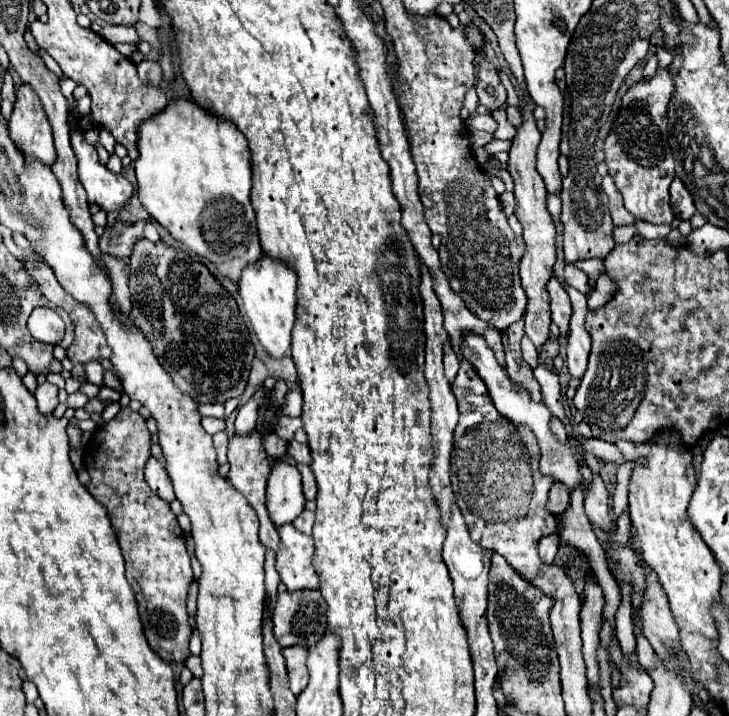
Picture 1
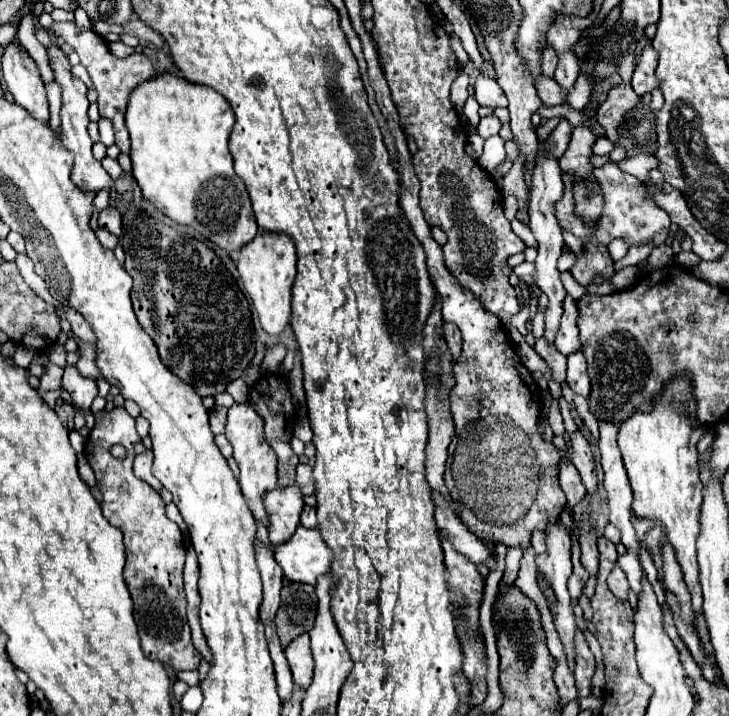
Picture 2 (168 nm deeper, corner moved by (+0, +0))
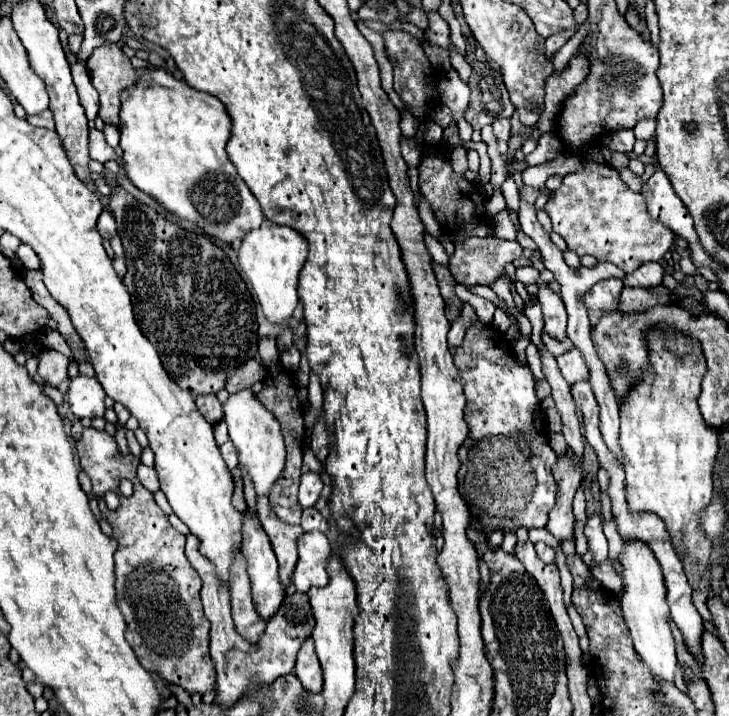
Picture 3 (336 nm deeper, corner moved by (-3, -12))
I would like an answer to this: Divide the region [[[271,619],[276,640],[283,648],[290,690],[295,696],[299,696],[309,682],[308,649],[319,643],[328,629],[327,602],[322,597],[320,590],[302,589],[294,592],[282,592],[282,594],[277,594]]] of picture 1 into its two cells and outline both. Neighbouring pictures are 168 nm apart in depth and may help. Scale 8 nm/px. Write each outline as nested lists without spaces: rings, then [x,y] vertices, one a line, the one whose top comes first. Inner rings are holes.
[[[302,589],[282,592],[282,594],[277,594],[271,619],[274,635],[281,648],[300,645],[304,649],[309,649],[323,639],[323,634],[328,629],[327,602],[322,597],[320,590]]]
[[[300,645],[283,648],[283,656],[289,675],[289,687],[295,696],[299,696],[309,682],[307,666],[308,649]]]

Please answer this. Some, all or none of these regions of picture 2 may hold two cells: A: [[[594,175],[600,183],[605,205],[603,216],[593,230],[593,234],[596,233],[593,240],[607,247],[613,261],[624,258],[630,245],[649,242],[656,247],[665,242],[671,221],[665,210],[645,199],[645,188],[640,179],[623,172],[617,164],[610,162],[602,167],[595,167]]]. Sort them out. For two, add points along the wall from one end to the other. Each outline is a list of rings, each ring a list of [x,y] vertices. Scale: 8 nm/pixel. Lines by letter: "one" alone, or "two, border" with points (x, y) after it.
A: two, border (629, 245), (622, 238), (613, 238), (607, 246)

